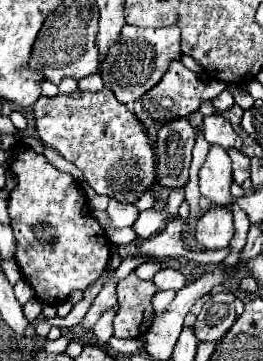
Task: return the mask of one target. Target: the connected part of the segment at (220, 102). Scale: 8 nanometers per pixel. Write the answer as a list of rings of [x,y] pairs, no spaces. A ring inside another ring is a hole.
[[[225,89],[221,95],[217,95],[213,101],[211,101],[213,105],[215,105],[215,109],[217,111],[225,111],[225,109],[229,109],[229,107],[233,107],[233,97],[231,97],[231,93]]]

